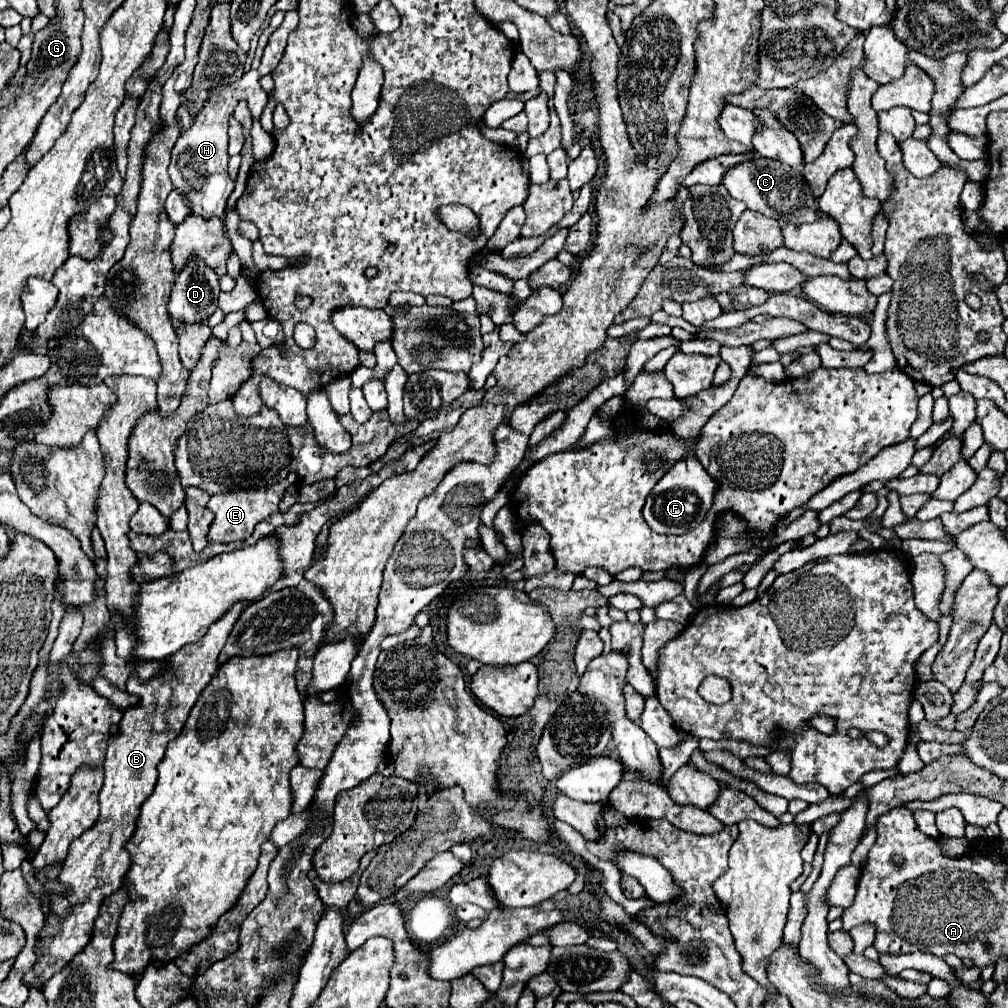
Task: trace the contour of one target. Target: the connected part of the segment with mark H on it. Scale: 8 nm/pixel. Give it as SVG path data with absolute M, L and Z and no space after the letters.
M257 70L245 72L243 78L237 80L235 84L211 88L203 108L193 116L191 128L187 132L181 132L181 136L177 138L177 142L173 146L171 164L169 164L173 186L187 194L187 198L191 200L193 214L201 216L205 220L215 218L215 216L221 218L225 214L227 198L231 196L233 186L235 186L235 182L231 180L229 172L227 172L227 162L229 162L227 128L229 128L229 116L233 114L235 104L239 100L249 102L251 114L259 120L259 116L261 116L261 112L267 104L267 92L259 84L259 72Z

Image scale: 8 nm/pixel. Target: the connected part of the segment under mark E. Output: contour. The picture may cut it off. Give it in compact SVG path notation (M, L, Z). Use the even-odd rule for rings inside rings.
M293 472L289 473L287 478L279 483L271 486L260 488L241 488L241 490L233 490L233 492L225 492L225 494L213 494L209 500L209 506L215 514L215 520L211 524L211 532L209 532L209 542L237 542L237 540L247 540L253 532L253 528L269 518L271 514L277 512L277 502L269 500L269 496L273 492L285 492L290 484L297 481L297 475Z

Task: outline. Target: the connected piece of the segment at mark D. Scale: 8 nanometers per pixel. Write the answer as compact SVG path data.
M191 256L181 272L177 272L173 290L169 294L169 312L173 324L183 320L199 322L207 320L217 310L219 276L199 256Z

